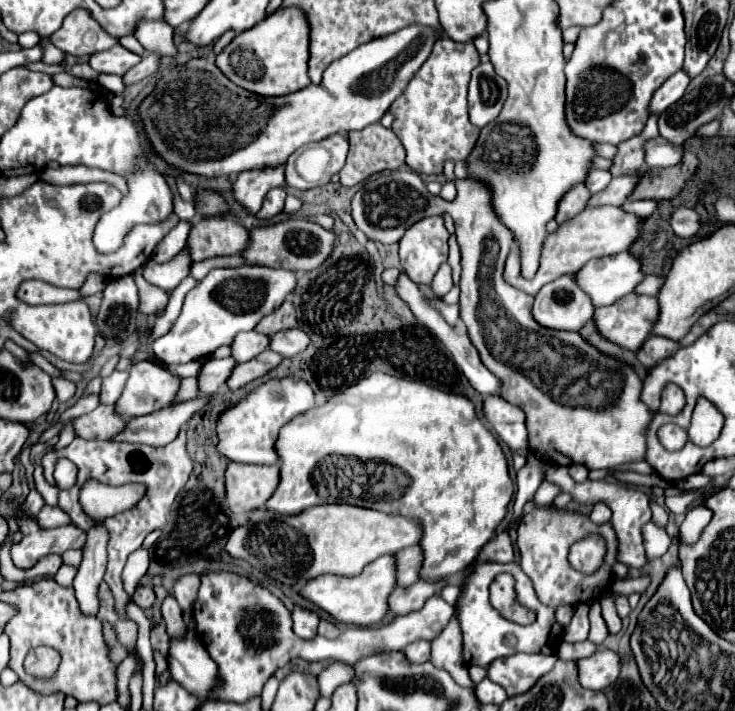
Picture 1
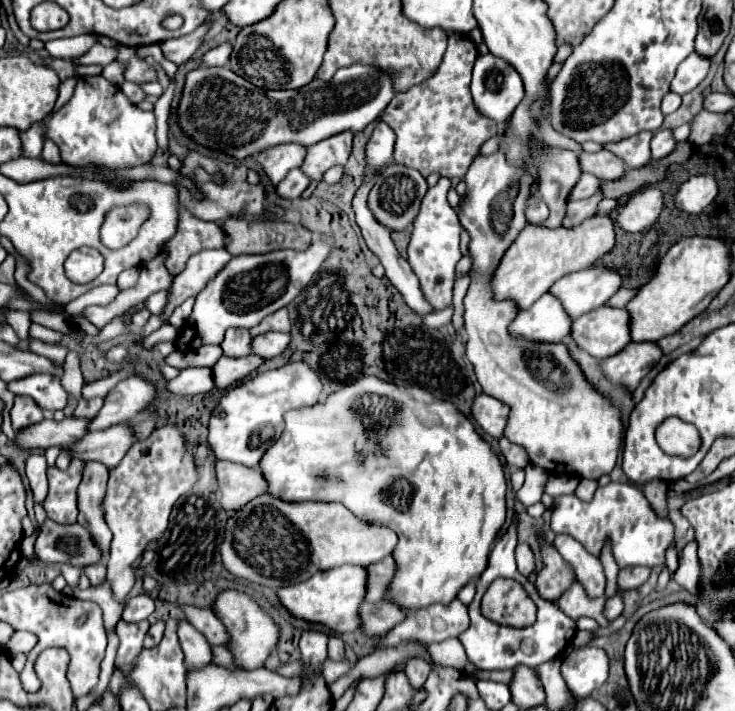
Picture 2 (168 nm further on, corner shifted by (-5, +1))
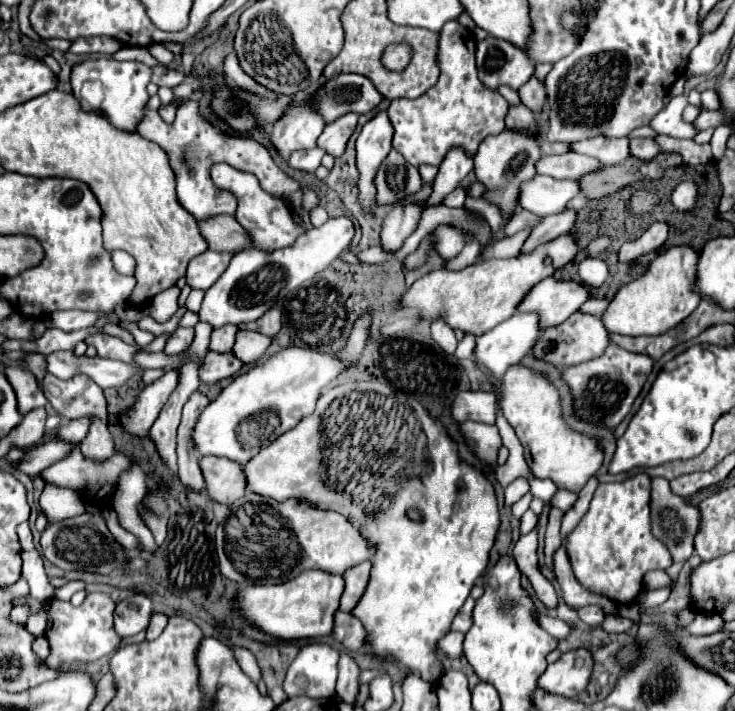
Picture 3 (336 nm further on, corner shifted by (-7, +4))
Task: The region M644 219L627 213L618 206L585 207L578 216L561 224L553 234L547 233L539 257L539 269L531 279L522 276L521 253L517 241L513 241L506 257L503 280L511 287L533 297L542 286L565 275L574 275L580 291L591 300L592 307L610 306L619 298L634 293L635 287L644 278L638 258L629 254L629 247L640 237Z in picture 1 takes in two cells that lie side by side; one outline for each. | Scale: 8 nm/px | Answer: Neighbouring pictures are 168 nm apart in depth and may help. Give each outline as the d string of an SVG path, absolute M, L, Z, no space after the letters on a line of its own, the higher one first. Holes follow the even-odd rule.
M618 206L585 207L585 210L579 212L578 216L561 224L553 234L547 233L541 247L539 269L536 269L536 274L531 279L522 276L520 246L517 241L513 241L511 250L506 257L503 280L511 287L535 297L542 286L550 284L561 276L575 275L591 259L628 251L633 241L640 237L642 223L644 223L644 219L635 214L627 213Z
M629 251L619 252L612 256L605 256L599 259L591 259L575 273L574 279L580 291L591 300L592 307L600 308L610 306L619 298L634 293L635 287L644 278L644 272L640 267L638 258L634 258Z

